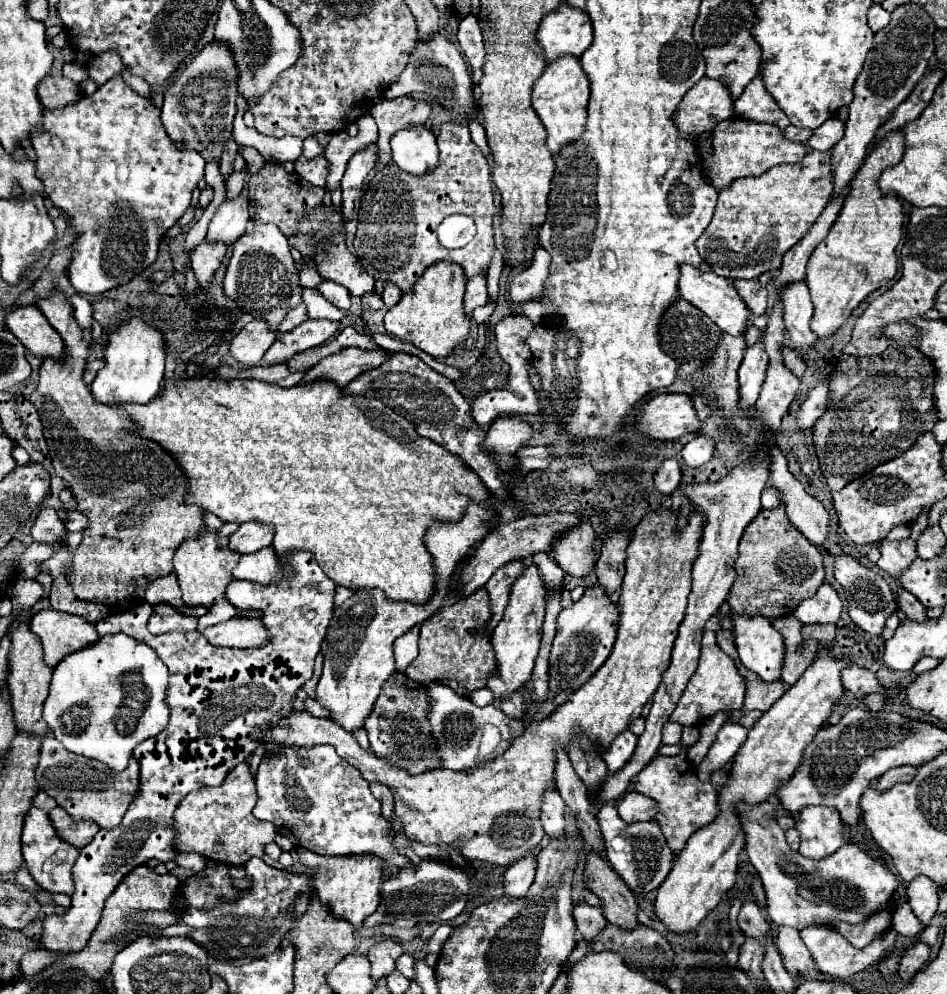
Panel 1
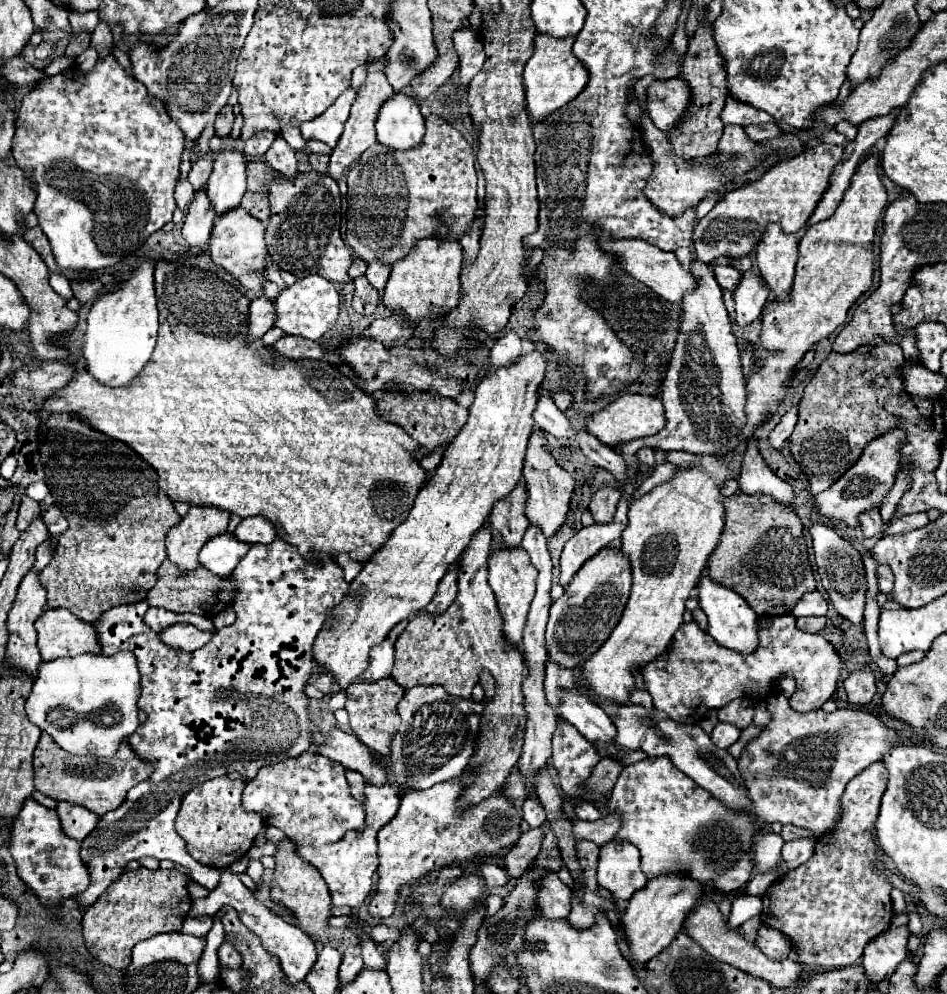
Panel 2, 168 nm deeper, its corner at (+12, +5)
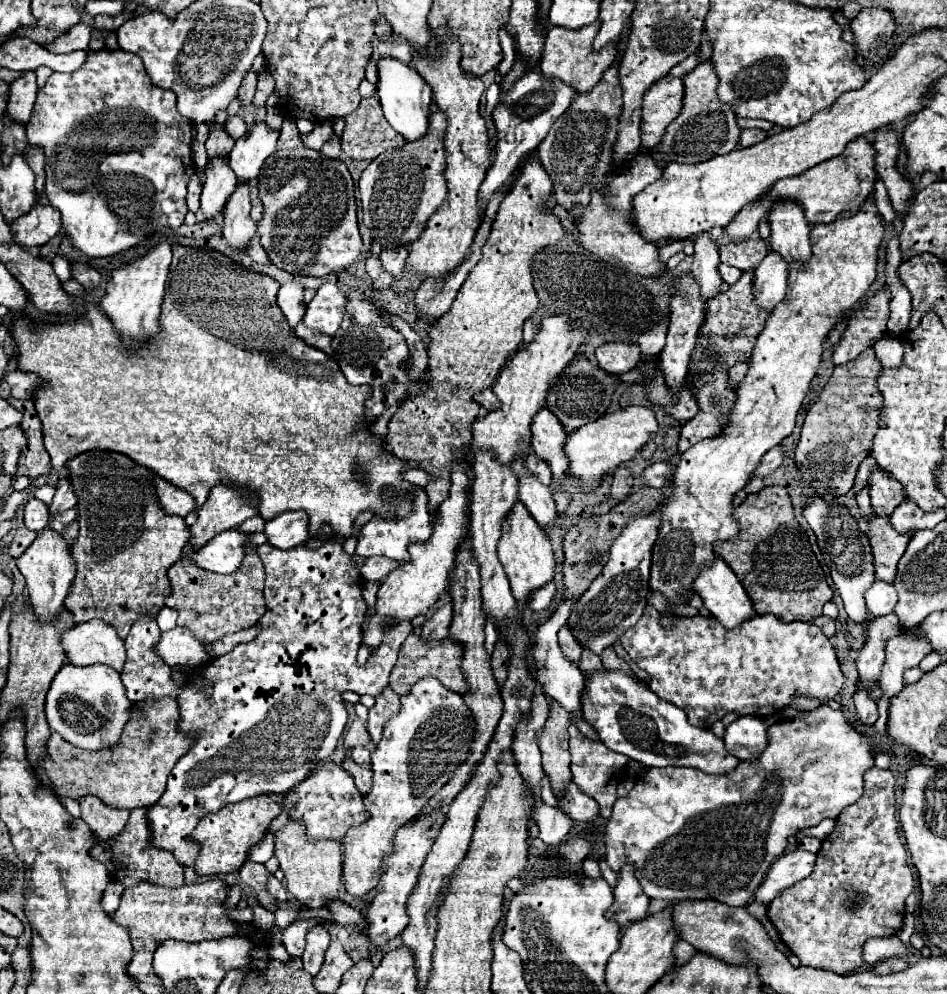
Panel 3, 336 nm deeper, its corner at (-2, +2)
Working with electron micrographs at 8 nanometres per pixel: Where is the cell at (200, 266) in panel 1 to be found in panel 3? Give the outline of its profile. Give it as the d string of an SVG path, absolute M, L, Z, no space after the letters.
M218 155L206 165L206 183L202 191L202 213L208 219L216 219L224 211L228 195L236 189L238 181L228 165L228 155Z

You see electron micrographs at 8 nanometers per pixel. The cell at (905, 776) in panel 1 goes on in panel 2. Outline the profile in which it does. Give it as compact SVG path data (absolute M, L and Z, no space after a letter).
M874 762L858 778L852 778L842 796L842 816L832 832L818 838L810 862L794 868L774 882L762 896L762 922L786 934L800 950L800 962L810 968L854 966L864 946L890 926L892 884L874 870L874 862L884 862L884 854L872 838L880 798L886 790L888 770L884 762Z

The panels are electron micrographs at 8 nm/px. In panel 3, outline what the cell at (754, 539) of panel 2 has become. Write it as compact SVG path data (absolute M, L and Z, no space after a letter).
M778 485L764 487L762 491L748 495L742 501L742 505L734 507L732 515L734 515L740 531L730 541L716 541L714 553L718 557L722 557L730 565L730 569L736 573L736 577L744 585L744 589L754 605L754 611L758 615L772 613L774 617L778 617L784 623L812 621L814 617L822 615L822 607L828 601L832 601L832 589L828 587L828 583L824 579L824 571L810 549L806 533L802 531L802 527L794 519L794 507L792 507L788 491L784 487L778 487Z

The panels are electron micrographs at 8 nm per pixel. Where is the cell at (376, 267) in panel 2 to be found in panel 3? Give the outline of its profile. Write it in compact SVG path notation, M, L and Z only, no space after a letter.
M398 247L398 249L382 249L382 253L380 253L380 261L382 261L384 271L392 273L394 277L402 273L406 259L408 259L408 249L406 249L406 247Z

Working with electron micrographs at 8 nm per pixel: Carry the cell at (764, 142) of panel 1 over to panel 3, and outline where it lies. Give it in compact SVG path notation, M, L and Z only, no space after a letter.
M688 238L680 241L673 241L669 244L664 244L659 249L660 260L664 266L666 266L667 261L678 252L683 251L685 243L688 240L694 241L694 238Z

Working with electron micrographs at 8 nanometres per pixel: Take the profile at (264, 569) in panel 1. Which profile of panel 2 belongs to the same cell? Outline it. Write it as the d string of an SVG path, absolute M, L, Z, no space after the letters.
M232 534L216 536L200 550L200 562L218 576L228 576L238 562L244 558L244 554L250 550L250 544L238 542Z

